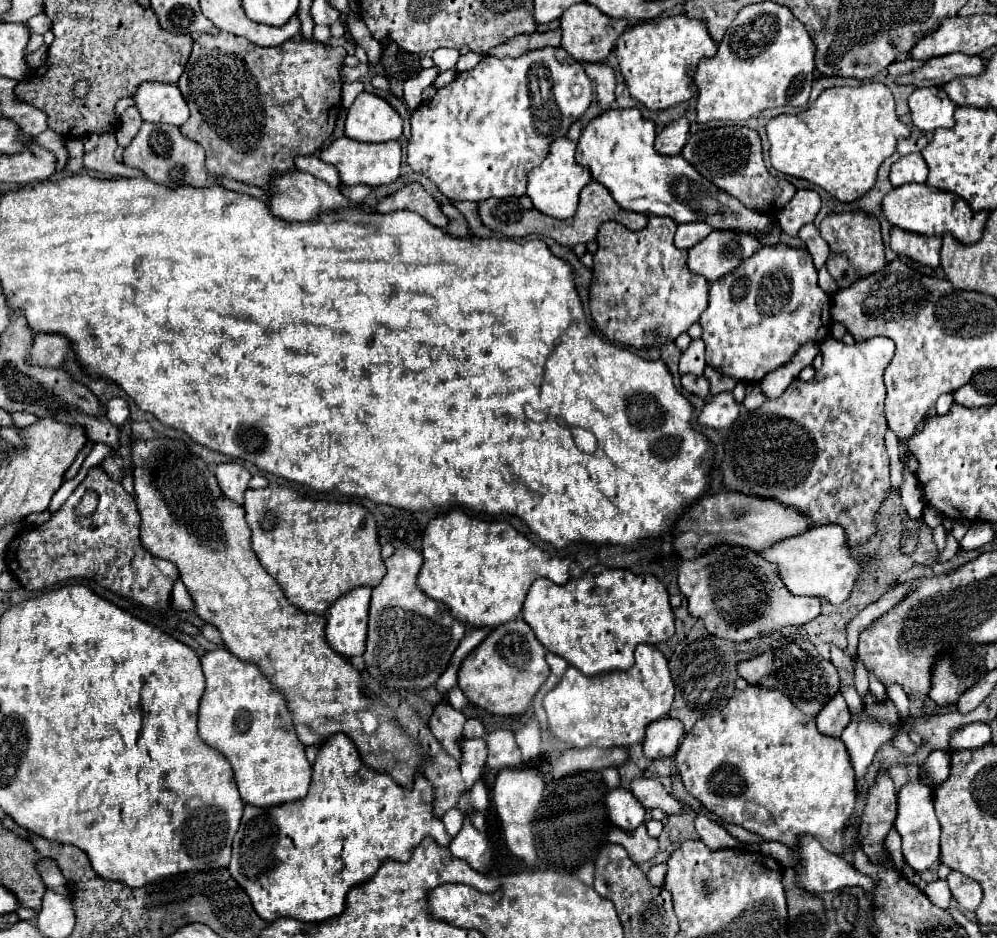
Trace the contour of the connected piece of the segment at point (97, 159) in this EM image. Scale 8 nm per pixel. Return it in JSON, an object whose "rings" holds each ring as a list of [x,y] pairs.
{"rings":[[[104,133],[99,137],[99,143],[91,153],[85,153],[85,169],[95,169],[109,175],[119,175],[125,179],[133,177],[145,177],[141,171],[125,167],[123,163],[117,163],[113,159],[113,152],[118,147],[114,133]]]}

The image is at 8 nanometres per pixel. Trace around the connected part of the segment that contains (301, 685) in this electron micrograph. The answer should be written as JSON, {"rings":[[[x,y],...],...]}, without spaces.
{"rings":[[[169,437],[131,439],[129,451],[135,483],[133,497],[141,515],[143,547],[151,555],[163,557],[177,565],[181,581],[185,583],[187,591],[195,601],[197,615],[221,631],[225,647],[233,655],[259,667],[259,671],[273,683],[273,687],[285,695],[285,703],[293,717],[299,741],[303,745],[315,745],[317,741],[323,743],[329,735],[345,733],[357,745],[359,755],[363,757],[363,763],[367,763],[367,767],[373,767],[379,773],[387,773],[399,785],[409,787],[413,783],[417,763],[423,759],[419,745],[401,731],[401,727],[393,719],[393,711],[387,711],[385,707],[383,721],[379,717],[378,725],[378,710],[374,710],[377,713],[375,714],[373,709],[381,705],[381,701],[367,699],[363,695],[359,671],[355,671],[343,655],[329,647],[325,639],[325,617],[303,613],[299,607],[291,605],[283,591],[275,585],[275,579],[267,575],[267,571],[261,567],[257,555],[251,549],[251,531],[245,523],[243,507],[223,497],[217,479],[213,471],[205,465],[205,461],[193,455],[183,441]]]}

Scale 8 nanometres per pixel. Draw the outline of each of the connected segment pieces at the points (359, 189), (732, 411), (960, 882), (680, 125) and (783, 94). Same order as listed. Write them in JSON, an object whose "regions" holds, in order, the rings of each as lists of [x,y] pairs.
{"regions":[[[[355,185],[355,187],[341,187],[341,191],[343,191],[349,199],[353,199],[353,203],[363,203],[373,189],[367,187],[367,185]]],[[[731,393],[709,397],[699,415],[699,423],[713,429],[731,427],[737,421],[739,411],[741,411],[741,403],[737,403]]],[[[951,871],[947,877],[949,889],[953,893],[953,897],[957,899],[957,903],[965,909],[965,911],[975,911],[981,903],[981,887],[979,883],[975,883],[973,879],[969,879],[967,875],[959,873],[959,871]]],[[[687,117],[671,121],[663,131],[657,133],[657,139],[655,139],[657,153],[661,153],[661,155],[679,155],[685,141],[687,141],[687,131],[689,131]]],[[[771,1],[747,5],[729,25],[723,41],[719,43],[717,55],[713,59],[701,59],[701,63],[697,65],[695,73],[695,83],[699,89],[697,121],[699,123],[707,123],[711,119],[745,121],[755,113],[761,113],[763,109],[773,109],[781,105],[801,107],[809,99],[813,71],[815,71],[815,43],[809,37],[803,23],[795,19],[791,9]]]]}

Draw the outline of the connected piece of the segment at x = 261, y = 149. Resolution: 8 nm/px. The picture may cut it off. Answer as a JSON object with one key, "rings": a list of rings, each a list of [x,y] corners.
{"rings":[[[231,33],[201,35],[193,43],[187,67],[179,79],[179,89],[183,97],[195,97],[195,105],[189,105],[191,115],[181,125],[181,133],[205,149],[207,175],[211,179],[227,177],[271,191],[275,177],[295,171],[297,155],[315,155],[335,127],[337,103],[341,107],[341,69],[345,57],[345,47],[325,49],[315,41],[287,41],[279,47],[255,47],[247,43],[247,39]]]}

